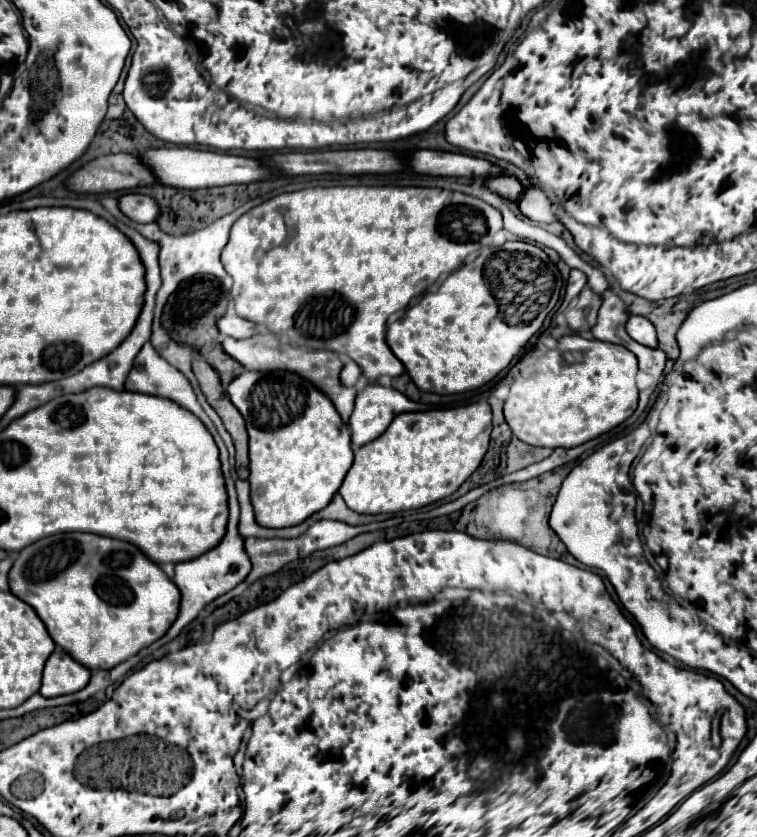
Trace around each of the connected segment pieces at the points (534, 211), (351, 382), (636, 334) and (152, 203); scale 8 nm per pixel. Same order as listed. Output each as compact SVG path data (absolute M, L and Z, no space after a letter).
M528 188L518 200L518 208L534 222L554 222L554 210L548 196L540 188Z
M346 362L344 364L344 368L342 368L342 372L340 372L340 382L344 382L344 384L348 384L348 388L352 388L352 386L356 386L356 382L358 382L358 378L360 378L360 368L358 368L358 364L356 362Z
M630 314L628 316L628 324L626 324L626 332L640 344L646 344L650 348L656 348L658 346L658 340L656 340L656 330L652 328L652 322L650 320L644 320L644 316L636 316L636 314Z
M124 194L120 198L120 210L134 222L156 222L160 208L156 208L156 200L144 194Z

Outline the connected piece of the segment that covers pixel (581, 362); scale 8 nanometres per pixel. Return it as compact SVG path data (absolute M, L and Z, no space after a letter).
M578 334L564 336L558 340L558 346L554 350L548 350L518 378L514 378L510 396L504 404L504 418L514 436L530 446L574 448L616 428L634 414L638 406L636 374L636 356L632 356L632 352L628 352L624 346L616 346L612 342L602 342L596 338L588 340Z

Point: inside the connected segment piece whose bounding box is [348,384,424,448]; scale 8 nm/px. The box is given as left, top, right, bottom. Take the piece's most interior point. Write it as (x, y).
(375, 407)

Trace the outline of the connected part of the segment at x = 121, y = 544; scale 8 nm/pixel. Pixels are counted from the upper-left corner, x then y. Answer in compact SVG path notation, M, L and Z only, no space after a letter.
M88 532L54 534L26 546L14 560L8 576L10 592L36 610L52 640L62 646L64 652L80 664L98 664L98 668L90 670L110 670L160 640L180 610L180 590L158 564L148 560L134 544Z

